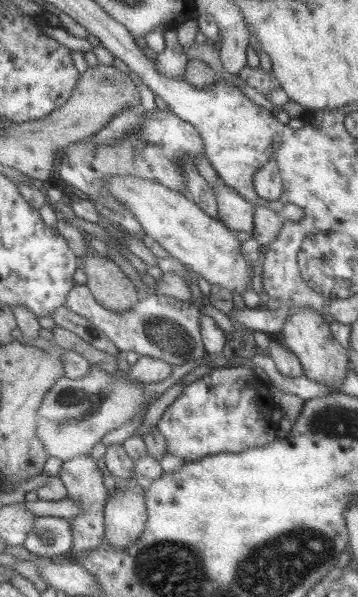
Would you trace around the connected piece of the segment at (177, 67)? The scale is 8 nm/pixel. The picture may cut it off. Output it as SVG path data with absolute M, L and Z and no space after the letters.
M168 28L163 32L164 49L156 53L153 64L157 72L166 78L184 79L184 68L188 61L182 54L176 31L177 29Z

